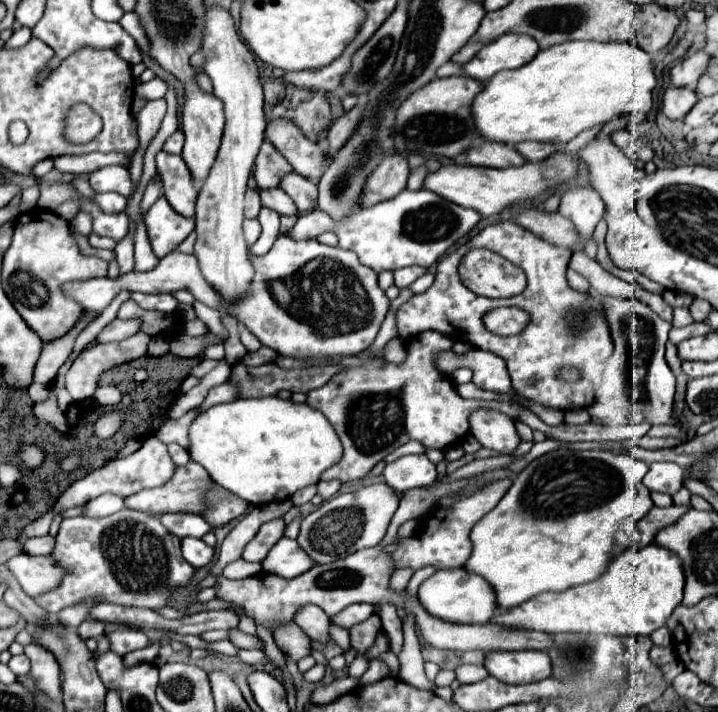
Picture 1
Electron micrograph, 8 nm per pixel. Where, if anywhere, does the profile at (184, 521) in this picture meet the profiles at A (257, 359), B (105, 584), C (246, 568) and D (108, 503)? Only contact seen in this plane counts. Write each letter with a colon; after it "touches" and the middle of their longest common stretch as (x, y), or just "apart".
A: apart
B: touches (168, 529)
C: apart
D: apart

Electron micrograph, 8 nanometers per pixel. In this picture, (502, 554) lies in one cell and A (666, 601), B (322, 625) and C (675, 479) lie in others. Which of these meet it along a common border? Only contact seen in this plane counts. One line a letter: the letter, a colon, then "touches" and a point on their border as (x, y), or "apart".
A: touches (560, 590)
B: apart
C: touches (644, 477)

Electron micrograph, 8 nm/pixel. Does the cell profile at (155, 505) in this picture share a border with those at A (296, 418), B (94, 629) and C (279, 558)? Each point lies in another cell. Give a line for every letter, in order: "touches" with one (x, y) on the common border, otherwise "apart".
A: touches (203, 467)
B: apart
C: apart

